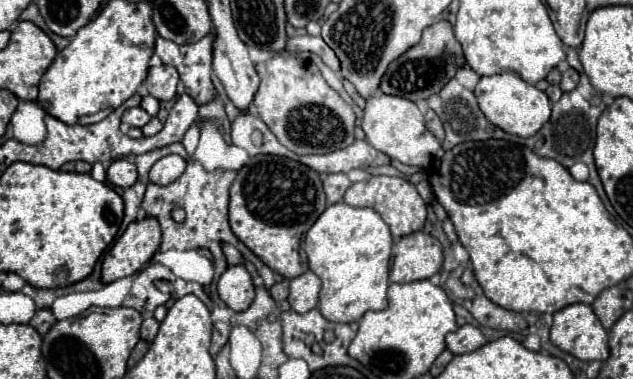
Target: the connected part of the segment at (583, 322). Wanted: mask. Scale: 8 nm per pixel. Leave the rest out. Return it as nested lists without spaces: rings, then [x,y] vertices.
[[[573,303],[553,315],[551,343],[581,361],[605,361],[609,357],[607,331],[591,305]]]

